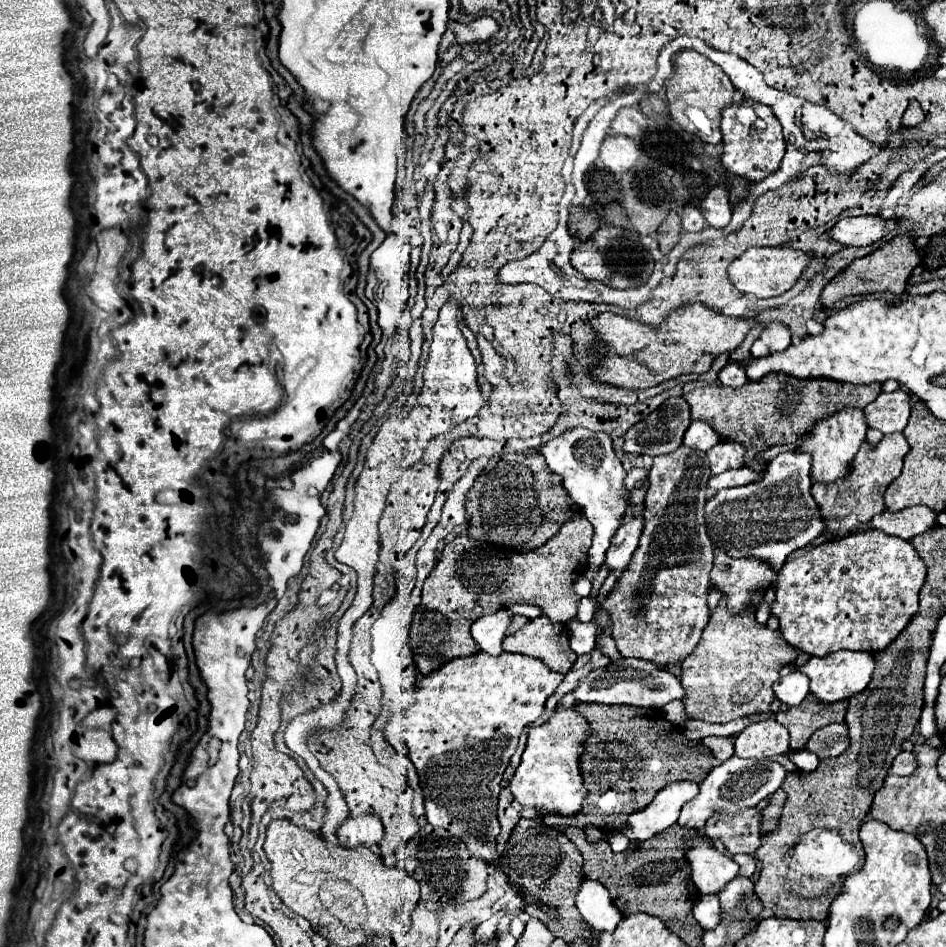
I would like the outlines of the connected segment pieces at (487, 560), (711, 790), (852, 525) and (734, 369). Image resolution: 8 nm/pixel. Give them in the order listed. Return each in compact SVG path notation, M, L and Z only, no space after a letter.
M577 515L543 547L529 553L497 555L489 549L491 543L467 535L455 537L455 541L447 543L441 559L423 583L421 603L413 615L409 645L417 671L427 675L455 657L473 655L477 643L473 643L469 627L489 611L507 609L515 603L531 603L541 605L543 615L555 623L567 623L573 619L577 615L577 601L581 599L573 591L573 583L587 567L591 537L591 523L585 515Z
M731 757L723 761L719 767L709 771L705 781L699 783L699 795L685 803L679 815L679 825L685 829L703 829L705 821L715 813L715 811L727 811L735 813L745 807L755 807L759 801L767 799L773 795L785 781L787 771L783 765L775 761L763 761L763 759L741 759L741 757Z
M901 433L885 435L877 447L869 447L867 443L861 445L857 457L851 463L851 473L831 485L815 483L811 487L811 495L821 511L821 519L825 519L825 535L829 539L843 539L853 533L859 525L869 523L877 513L885 509L883 493L887 485L901 473L903 457L909 451L909 445Z
M729 363L721 373L719 373L719 381L725 387L743 387L747 383L747 375L745 375L745 365L741 363Z

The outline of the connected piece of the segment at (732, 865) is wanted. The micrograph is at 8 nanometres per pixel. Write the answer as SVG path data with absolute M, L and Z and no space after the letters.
M693 841L687 851L687 859L691 865L691 879L705 895L717 895L731 879L739 875L739 865L705 841Z

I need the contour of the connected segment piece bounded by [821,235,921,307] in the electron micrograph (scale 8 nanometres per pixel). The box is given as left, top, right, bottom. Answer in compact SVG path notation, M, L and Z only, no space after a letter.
M907 235L895 237L891 243L885 243L871 255L855 259L845 271L841 271L835 279L831 279L829 285L821 293L821 305L831 307L839 299L845 299L851 295L871 295L871 293L883 293L883 291L903 295L903 291L907 287L907 279L919 261L921 261L921 257L919 257L913 241Z

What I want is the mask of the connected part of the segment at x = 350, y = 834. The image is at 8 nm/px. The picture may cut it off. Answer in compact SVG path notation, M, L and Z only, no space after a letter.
M359 815L359 817L349 817L337 833L339 845L341 847L373 847L373 845L381 845L385 833L383 833L383 825L375 815Z

